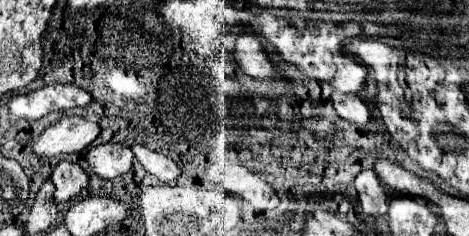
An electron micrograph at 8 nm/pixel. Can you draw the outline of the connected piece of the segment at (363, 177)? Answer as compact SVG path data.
M372 169L361 171L354 180L357 195L385 195L382 183Z

